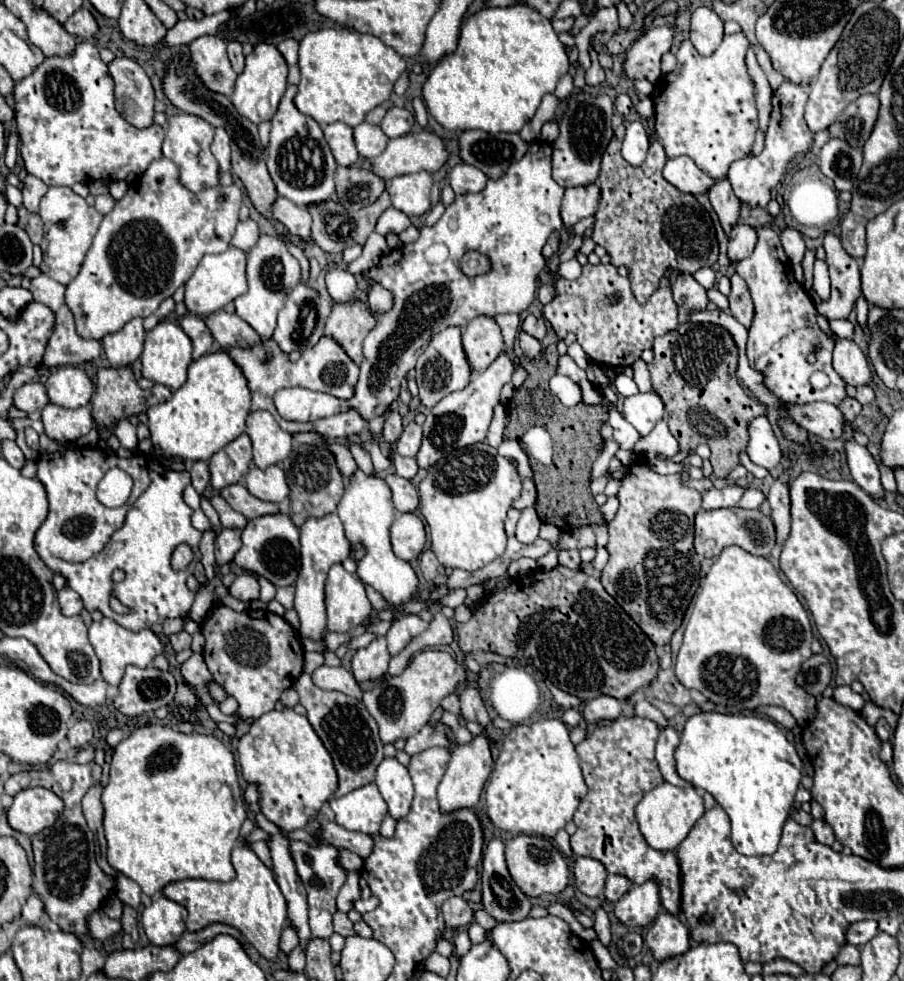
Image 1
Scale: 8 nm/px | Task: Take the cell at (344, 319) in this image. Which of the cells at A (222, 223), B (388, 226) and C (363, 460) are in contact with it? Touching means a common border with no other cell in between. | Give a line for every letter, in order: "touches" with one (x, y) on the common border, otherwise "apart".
A: apart
B: apart
C: apart

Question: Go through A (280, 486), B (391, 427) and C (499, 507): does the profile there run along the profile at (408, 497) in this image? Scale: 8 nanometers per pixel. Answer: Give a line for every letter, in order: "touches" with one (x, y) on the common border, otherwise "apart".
A: apart
B: apart
C: touches (418, 498)

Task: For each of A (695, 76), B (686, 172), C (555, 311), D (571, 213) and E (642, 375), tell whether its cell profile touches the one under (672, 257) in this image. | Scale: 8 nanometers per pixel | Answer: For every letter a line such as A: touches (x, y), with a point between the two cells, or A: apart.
A: touches (662, 147)
B: touches (672, 183)
C: touches (634, 294)
D: touches (599, 197)
E: apart

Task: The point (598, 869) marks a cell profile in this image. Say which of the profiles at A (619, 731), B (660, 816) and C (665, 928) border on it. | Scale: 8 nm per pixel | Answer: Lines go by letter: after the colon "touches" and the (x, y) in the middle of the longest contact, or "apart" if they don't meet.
A: touches (594, 859)
B: apart
C: apart

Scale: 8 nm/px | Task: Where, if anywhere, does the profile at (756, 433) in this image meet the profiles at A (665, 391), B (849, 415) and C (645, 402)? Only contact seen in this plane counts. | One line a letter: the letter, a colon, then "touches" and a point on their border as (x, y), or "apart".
A: touches (748, 428)
B: apart
C: apart

